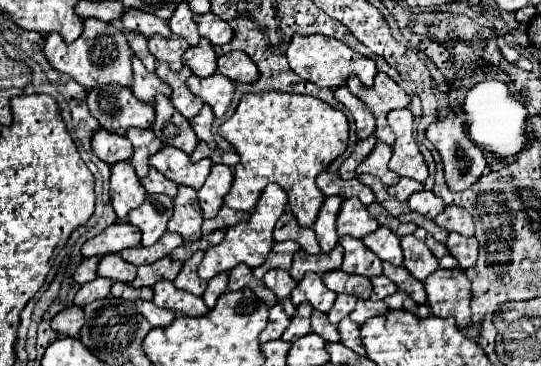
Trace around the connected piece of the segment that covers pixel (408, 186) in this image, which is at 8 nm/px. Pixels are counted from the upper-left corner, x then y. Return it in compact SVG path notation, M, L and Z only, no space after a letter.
M400 177L400 183L388 187L388 193L394 195L398 201L408 201L408 197L416 191L422 191L424 189L424 183L418 183L418 181L412 181L412 179L406 179L406 177Z

